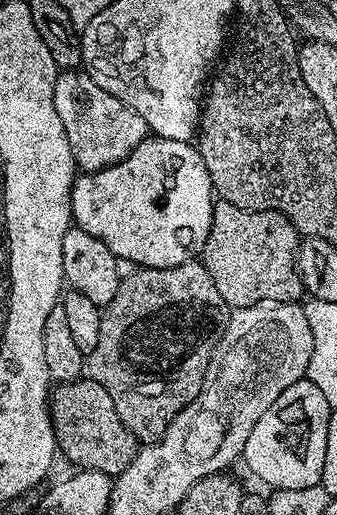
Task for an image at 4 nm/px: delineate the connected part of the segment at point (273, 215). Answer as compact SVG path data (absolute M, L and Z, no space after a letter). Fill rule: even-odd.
M222 200L215 202L201 261L227 307L249 306L249 300L261 302L261 294L267 294L267 236L287 236L287 246L291 248L294 230L292 222L276 210L242 210ZM259 258L263 258L263 264L259 264Z

